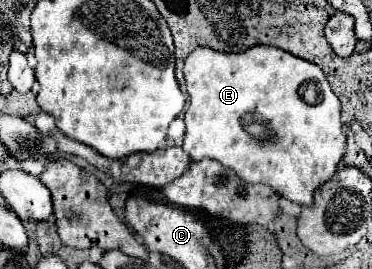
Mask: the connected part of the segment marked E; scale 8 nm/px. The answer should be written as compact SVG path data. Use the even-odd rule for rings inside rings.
M256 45L242 53L220 53L220 51L208 49L208 47L196 47L196 51L192 51L184 63L184 79L186 79L186 89L190 95L190 105L184 113L186 137L184 137L182 149L190 155L190 159L194 159L194 161L200 161L204 157L216 159L222 165L230 167L238 177L242 177L248 183L268 183L272 189L276 189L278 195L282 195L294 203L306 205L306 207L310 207L314 203L314 199L312 199L314 191L336 173L336 165L342 159L344 147L346 147L346 135L342 133L342 121L340 121L340 99L330 89L320 67L316 67L314 63L308 63L288 51L270 47L270 45Z

